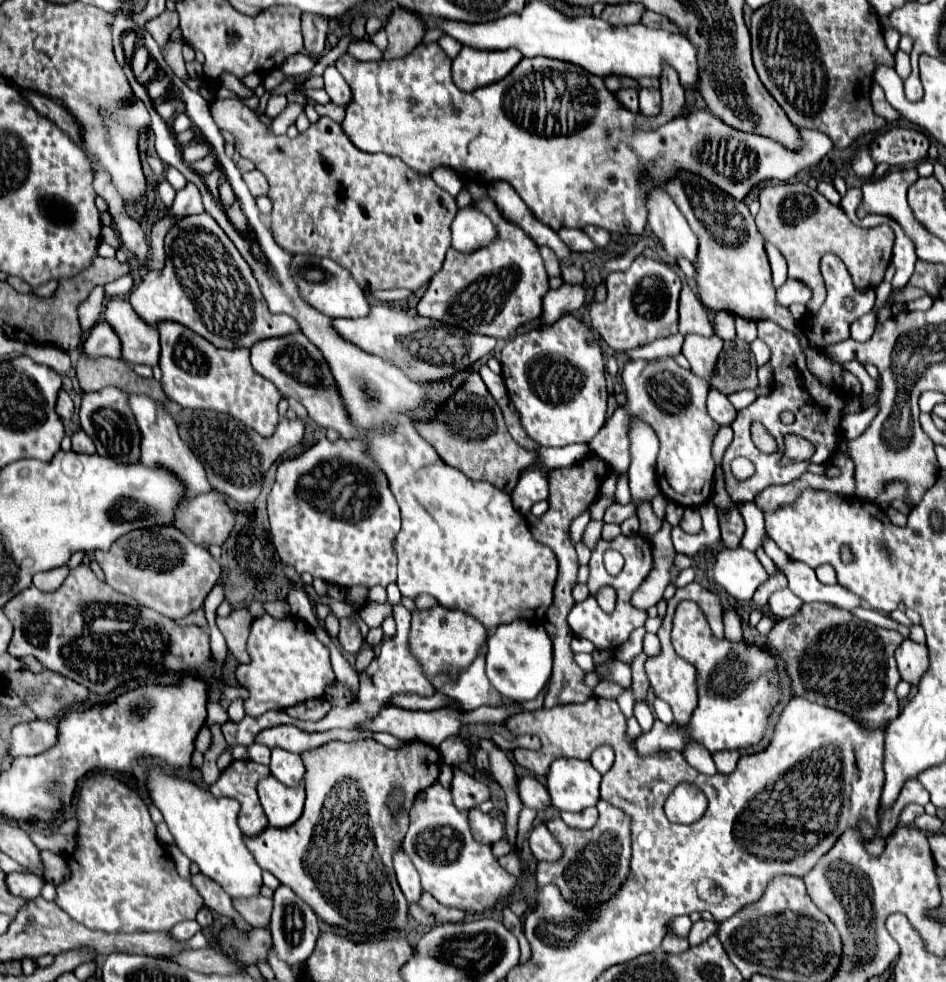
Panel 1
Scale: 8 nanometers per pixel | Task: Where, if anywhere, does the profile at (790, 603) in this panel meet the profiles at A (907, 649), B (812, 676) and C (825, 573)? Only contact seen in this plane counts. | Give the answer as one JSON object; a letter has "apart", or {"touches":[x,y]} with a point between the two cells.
{"A":"apart","B":{"touches":[791,615]},"C":"apart"}

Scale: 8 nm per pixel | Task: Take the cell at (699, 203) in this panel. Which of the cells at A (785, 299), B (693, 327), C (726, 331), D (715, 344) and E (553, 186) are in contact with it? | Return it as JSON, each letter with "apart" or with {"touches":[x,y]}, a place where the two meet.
{"A":{"touches":[777,303]},"B":{"touches":[702,301]},"C":{"touches":[724,310]},"D":"apart","E":{"touches":[709,182]}}

